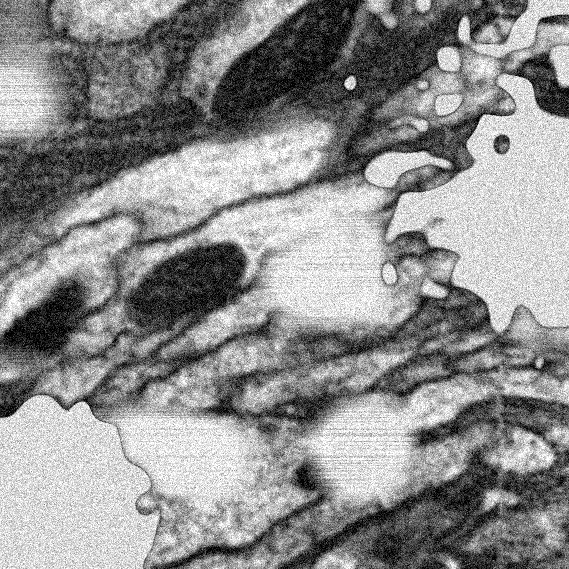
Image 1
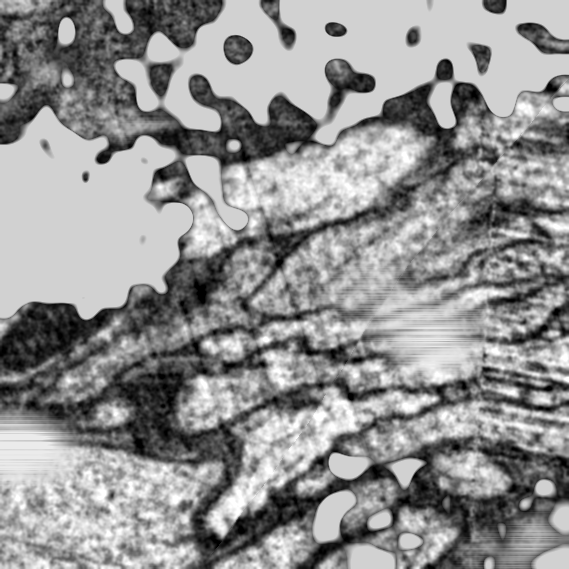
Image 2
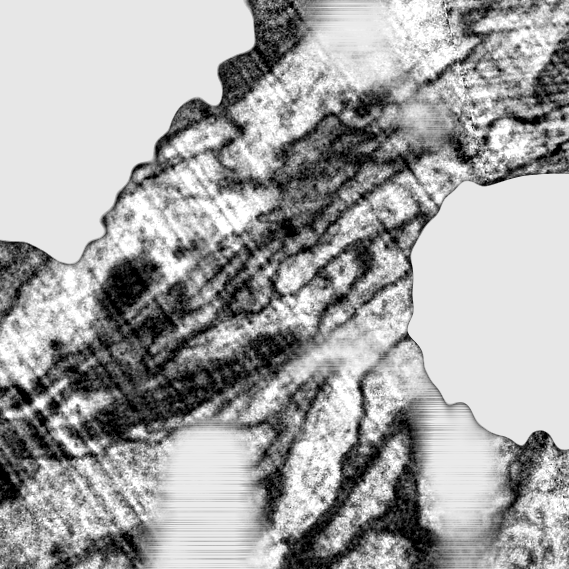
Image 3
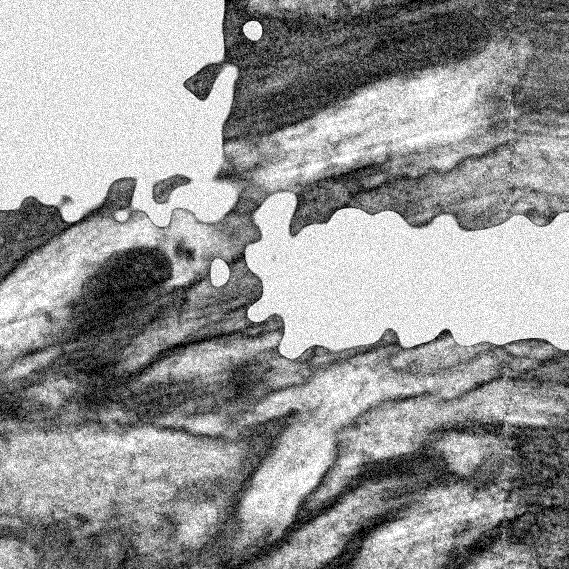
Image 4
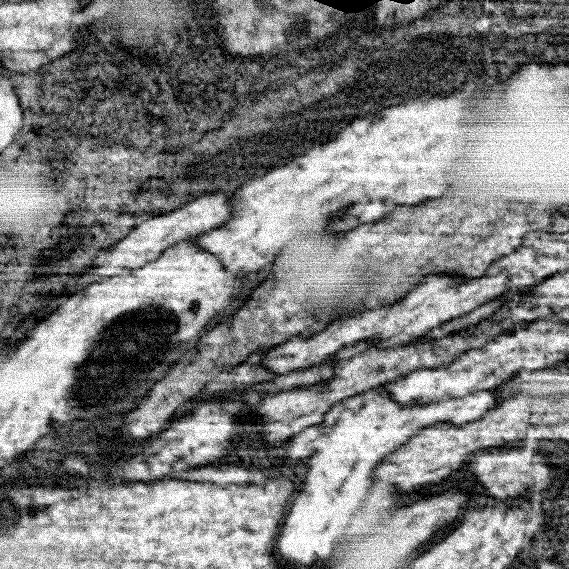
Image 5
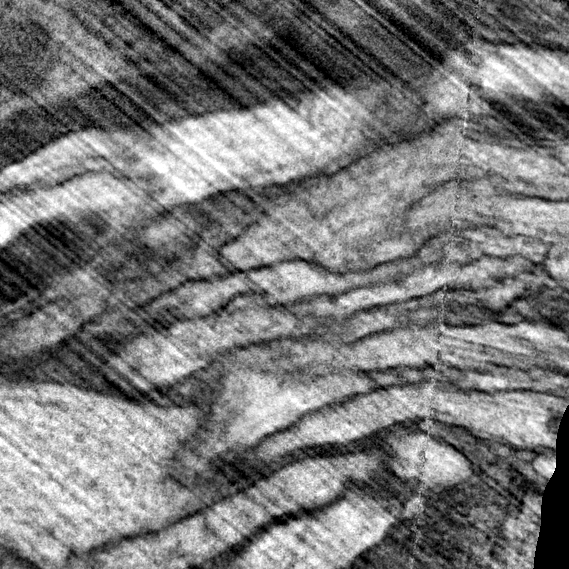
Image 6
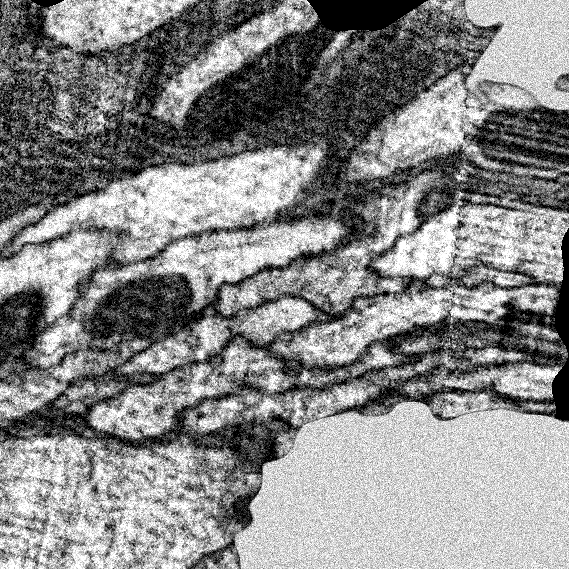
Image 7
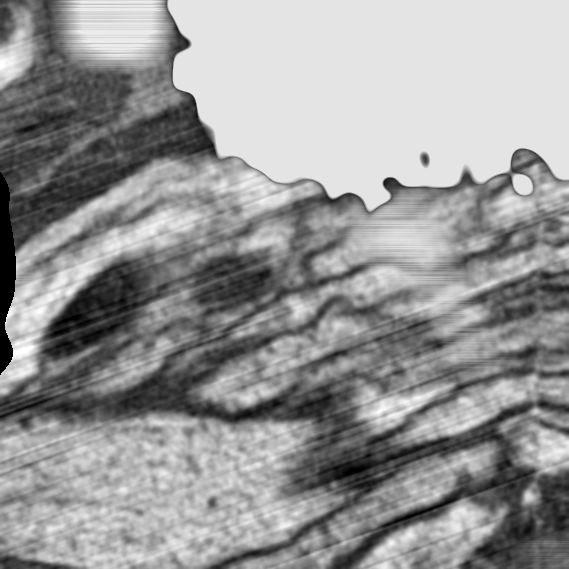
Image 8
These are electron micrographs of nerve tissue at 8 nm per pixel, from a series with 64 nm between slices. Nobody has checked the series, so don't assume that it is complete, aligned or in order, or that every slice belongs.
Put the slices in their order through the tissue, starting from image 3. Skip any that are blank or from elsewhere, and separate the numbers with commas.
3, 4, 5, 2, 6, 8, 7, 1

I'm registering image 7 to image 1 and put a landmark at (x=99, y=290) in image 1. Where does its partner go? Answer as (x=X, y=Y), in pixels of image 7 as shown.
(x=49, y=310)

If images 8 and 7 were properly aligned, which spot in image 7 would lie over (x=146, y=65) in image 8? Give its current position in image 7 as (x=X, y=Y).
(x=71, y=86)

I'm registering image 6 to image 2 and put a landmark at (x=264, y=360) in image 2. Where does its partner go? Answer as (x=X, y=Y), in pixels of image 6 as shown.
(x=239, y=309)

